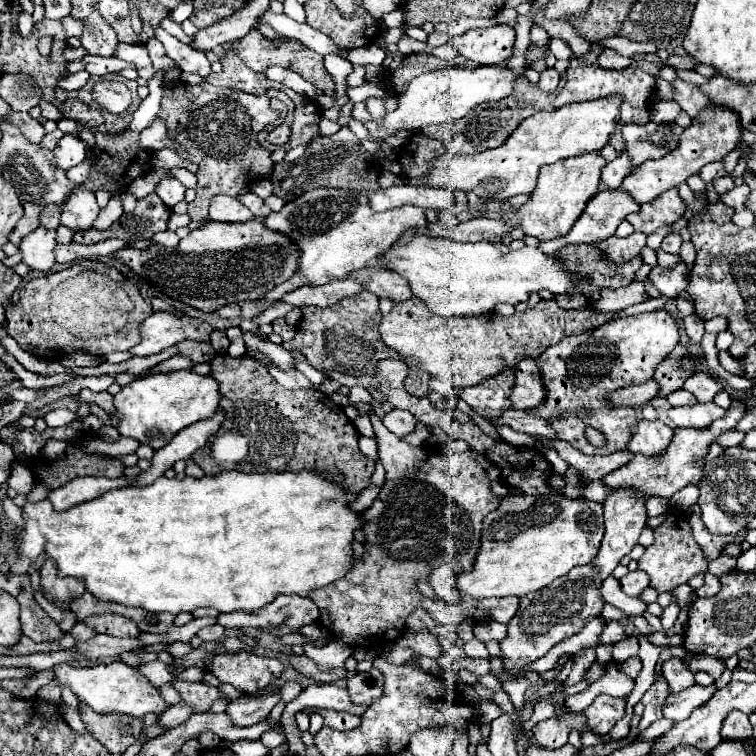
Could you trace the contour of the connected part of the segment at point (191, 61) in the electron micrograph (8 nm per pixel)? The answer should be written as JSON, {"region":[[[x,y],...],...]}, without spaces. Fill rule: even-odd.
{"region":[[[155,27],[155,37],[163,43],[167,55],[179,63],[181,71],[189,71],[189,73],[197,73],[201,75],[203,79],[209,77],[211,73],[211,63],[209,59],[201,53],[201,51],[195,51],[191,49],[189,45],[181,43],[179,39],[173,37],[163,29],[163,27]]]}

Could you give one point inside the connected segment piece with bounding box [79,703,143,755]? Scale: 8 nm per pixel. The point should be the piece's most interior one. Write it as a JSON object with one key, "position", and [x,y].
{"position":[116,732]}

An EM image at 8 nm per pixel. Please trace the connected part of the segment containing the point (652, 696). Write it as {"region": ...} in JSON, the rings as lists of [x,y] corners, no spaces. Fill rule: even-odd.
{"region":[[[655,673],[655,681],[653,685],[645,691],[641,703],[645,705],[645,713],[639,721],[639,733],[643,733],[645,727],[649,727],[649,723],[661,719],[661,707],[665,703],[669,695],[669,687],[667,687],[667,679],[663,677],[663,673]]]}

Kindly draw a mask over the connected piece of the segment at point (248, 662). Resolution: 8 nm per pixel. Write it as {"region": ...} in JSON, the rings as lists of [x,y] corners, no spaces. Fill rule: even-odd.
{"region":[[[248,652],[222,653],[213,657],[211,673],[221,683],[231,683],[245,695],[259,695],[283,673],[283,663]]]}

